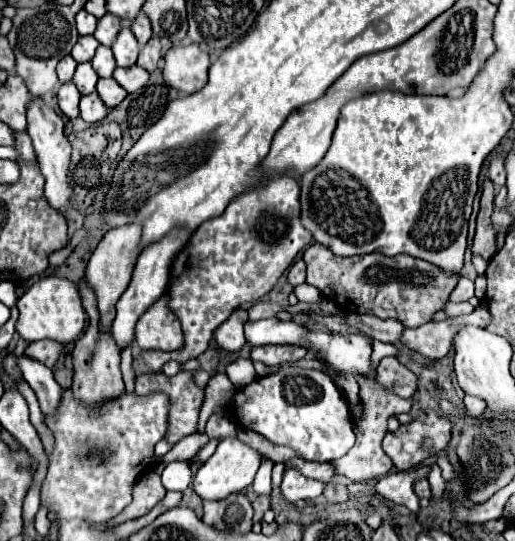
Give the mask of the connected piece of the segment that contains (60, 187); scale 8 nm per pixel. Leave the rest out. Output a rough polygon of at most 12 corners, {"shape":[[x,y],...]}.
{"shape":[[43,98],[27,106],[45,198],[65,212],[71,144],[63,120]]}

